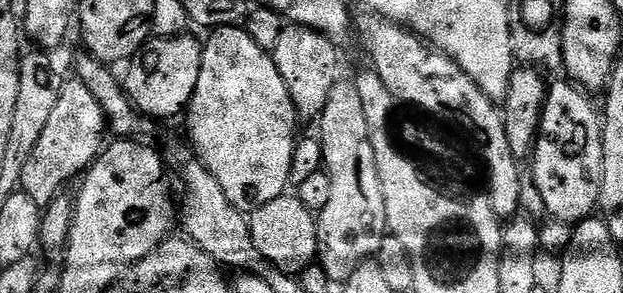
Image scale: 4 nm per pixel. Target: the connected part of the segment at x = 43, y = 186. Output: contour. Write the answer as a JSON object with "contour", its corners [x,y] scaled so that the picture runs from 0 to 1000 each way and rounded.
{"contour":[[[108,270],[93,311],[90,365],[83,372],[71,447],[39,563],[34,652],[42,655],[45,676],[51,676],[51,689],[64,703],[83,693],[90,672],[101,666],[104,642],[100,638],[111,614],[124,618],[157,543],[157,522],[164,515],[172,464],[170,392],[167,375],[161,375],[161,348],[154,348],[141,294],[135,294],[125,270]]]}

